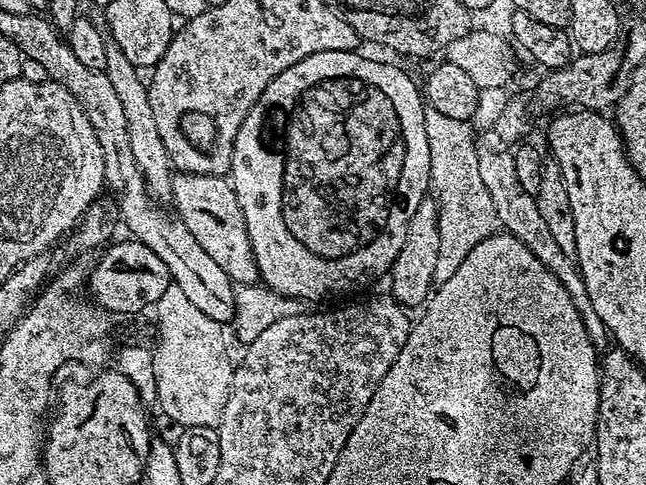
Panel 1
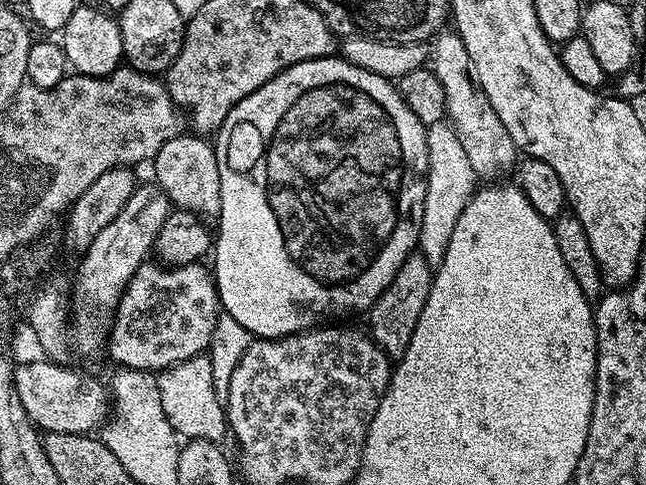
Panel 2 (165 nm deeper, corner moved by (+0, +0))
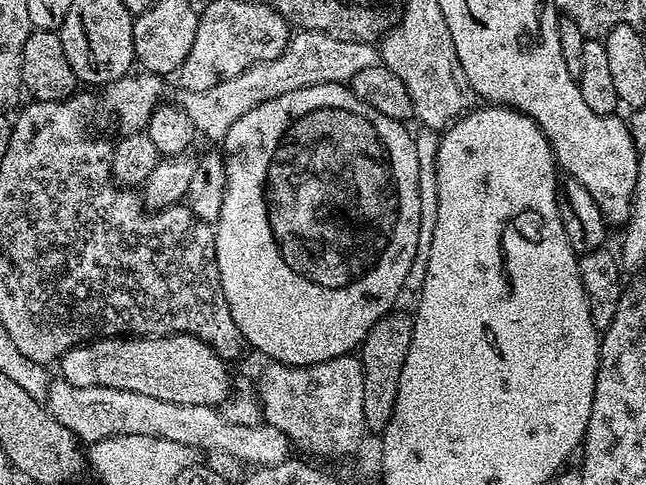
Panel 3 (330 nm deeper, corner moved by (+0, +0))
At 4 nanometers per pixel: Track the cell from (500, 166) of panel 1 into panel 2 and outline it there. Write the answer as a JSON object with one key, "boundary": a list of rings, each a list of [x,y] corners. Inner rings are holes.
{"boundary":[[[444,30],[431,41],[430,67],[438,78],[442,90],[446,94],[446,120],[458,134],[458,142],[462,142],[466,154],[470,157],[470,166],[474,166],[477,177],[492,182],[503,172],[517,167],[518,149],[514,138],[502,126],[502,118],[494,114],[494,106],[490,106],[490,98],[486,98],[486,90],[476,77],[474,62],[470,62],[470,54],[466,54],[466,46],[455,30]]]}

